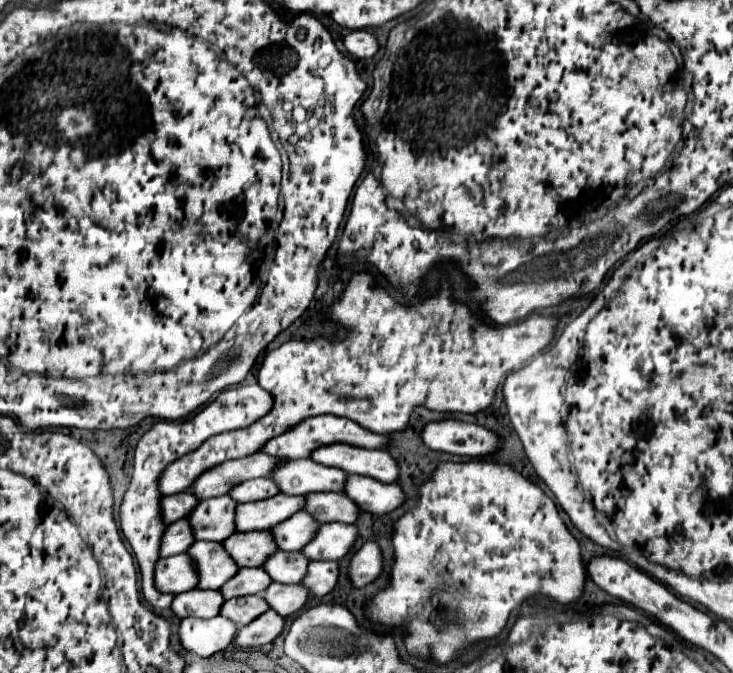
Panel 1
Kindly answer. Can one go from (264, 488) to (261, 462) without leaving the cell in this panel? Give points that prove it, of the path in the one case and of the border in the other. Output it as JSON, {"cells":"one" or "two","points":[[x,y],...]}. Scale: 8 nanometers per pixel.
{"cells":"two","points":[[229,494],[236,486],[239,486],[241,483],[244,483],[245,481],[255,480],[261,477],[272,478]]}

